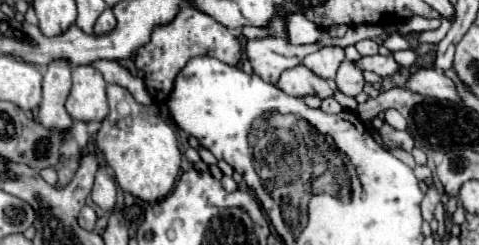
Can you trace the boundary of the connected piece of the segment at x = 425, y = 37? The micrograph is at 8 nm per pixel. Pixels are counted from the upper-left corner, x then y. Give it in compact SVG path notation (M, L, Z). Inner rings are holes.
M441 19L441 27L437 31L421 31L421 33L407 33L407 37L411 39L417 39L419 43L439 43L445 33L449 31L451 27L451 21L449 19Z

